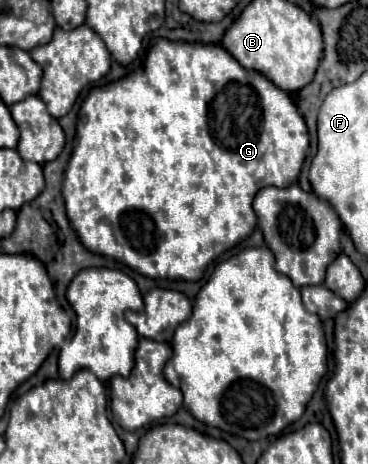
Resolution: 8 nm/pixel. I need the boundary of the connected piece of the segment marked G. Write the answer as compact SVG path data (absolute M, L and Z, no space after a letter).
M157 38L149 50L143 70L135 70L129 76L111 82L103 88L93 88L83 100L77 116L77 144L73 148L71 160L65 170L63 198L71 228L77 232L79 240L87 250L99 256L113 258L127 264L131 270L145 274L149 278L163 280L201 280L205 268L221 256L225 250L233 248L255 230L255 212L251 208L255 194L265 186L291 186L297 182L305 152L309 148L309 134L303 116L291 102L289 94L273 86L259 72L243 68L221 44L189 44L189 42L169 42Z

